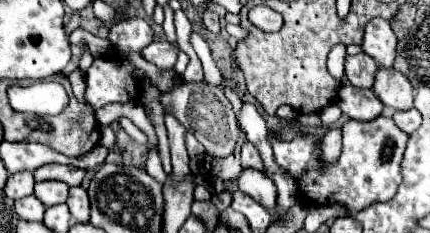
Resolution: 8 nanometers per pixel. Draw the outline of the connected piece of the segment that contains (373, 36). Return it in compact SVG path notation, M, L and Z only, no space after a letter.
M373 19L373 21L367 23L361 47L381 67L391 67L393 65L395 45L397 45L397 37L391 31L389 21L385 21L385 19Z

